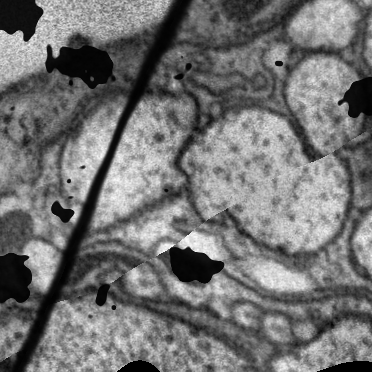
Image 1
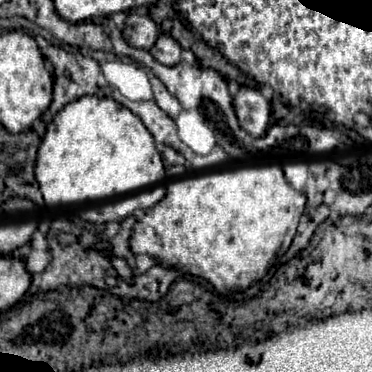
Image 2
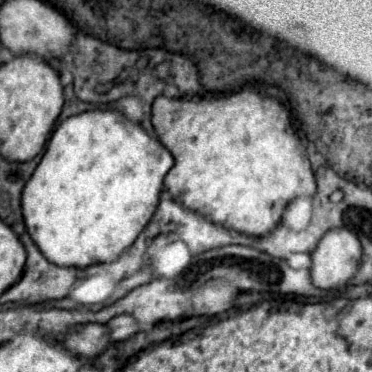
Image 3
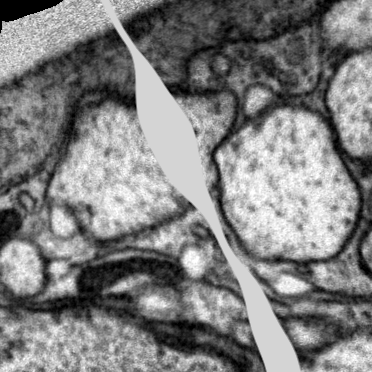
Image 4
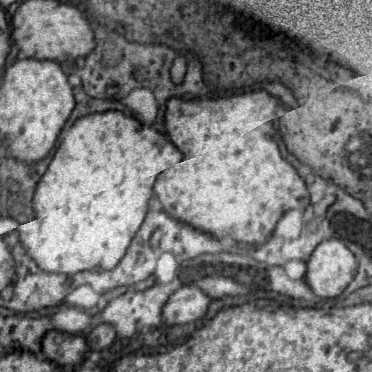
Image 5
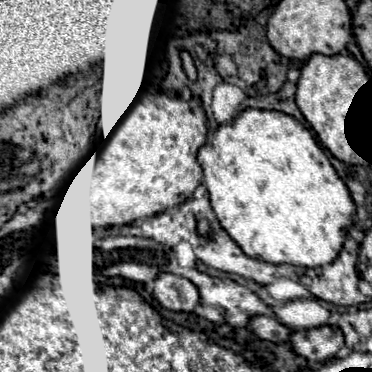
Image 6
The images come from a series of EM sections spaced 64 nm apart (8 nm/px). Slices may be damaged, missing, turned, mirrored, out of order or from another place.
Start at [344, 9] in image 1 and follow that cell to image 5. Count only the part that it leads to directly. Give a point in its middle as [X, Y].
[45, 31]

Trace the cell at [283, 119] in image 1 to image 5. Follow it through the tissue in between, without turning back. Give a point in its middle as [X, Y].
[109, 181]

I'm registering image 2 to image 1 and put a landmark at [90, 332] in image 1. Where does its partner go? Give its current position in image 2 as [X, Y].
[318, 67]

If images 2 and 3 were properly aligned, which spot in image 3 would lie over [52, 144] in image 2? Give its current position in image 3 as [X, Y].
[33, 215]

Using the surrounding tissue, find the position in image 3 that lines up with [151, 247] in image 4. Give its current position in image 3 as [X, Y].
[215, 245]

